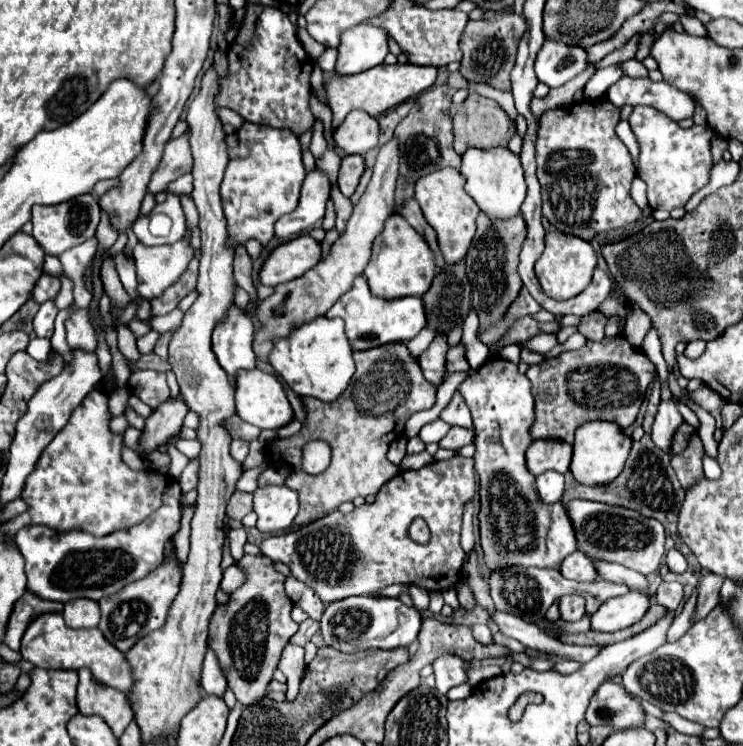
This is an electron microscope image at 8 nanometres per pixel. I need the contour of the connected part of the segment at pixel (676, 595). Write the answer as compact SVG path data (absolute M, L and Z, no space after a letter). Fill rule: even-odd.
M662 583L654 595L654 601L670 611L674 611L682 601L682 585L680 583Z

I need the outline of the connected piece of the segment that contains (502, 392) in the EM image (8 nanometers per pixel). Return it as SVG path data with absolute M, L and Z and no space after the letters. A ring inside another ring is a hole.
M490 357L474 375L470 375L462 385L460 393L464 395L474 429L476 429L476 473L480 477L480 543L484 549L484 565L486 575L494 571L496 567L514 565L514 557L520 557L520 565L534 565L534 567L554 567L558 569L564 557L576 551L576 537L572 523L564 511L562 503L540 503L538 491L534 487L534 477L528 473L524 463L526 447L530 445L528 429L532 425L532 409L534 409L534 397L530 391L530 381L526 375L518 371L516 363L510 363L502 357Z

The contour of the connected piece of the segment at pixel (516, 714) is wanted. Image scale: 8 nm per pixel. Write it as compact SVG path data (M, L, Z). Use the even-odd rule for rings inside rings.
M536 695L520 697L520 699L510 707L510 711L508 711L510 719L512 719L512 721L518 721L518 719L522 717L522 713L524 713L524 707L526 707L526 705L530 705L530 703L540 703L540 701L542 701L542 697L536 697Z

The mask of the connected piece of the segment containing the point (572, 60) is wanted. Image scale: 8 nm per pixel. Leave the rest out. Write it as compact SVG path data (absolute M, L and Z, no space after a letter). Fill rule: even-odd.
M546 39L536 57L536 75L548 87L560 87L588 67L588 53L582 47Z

